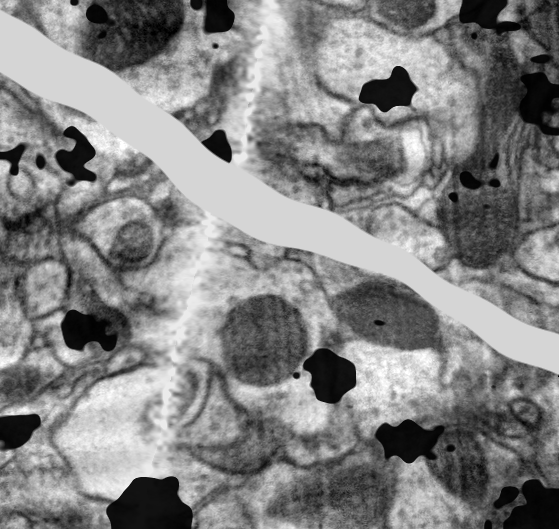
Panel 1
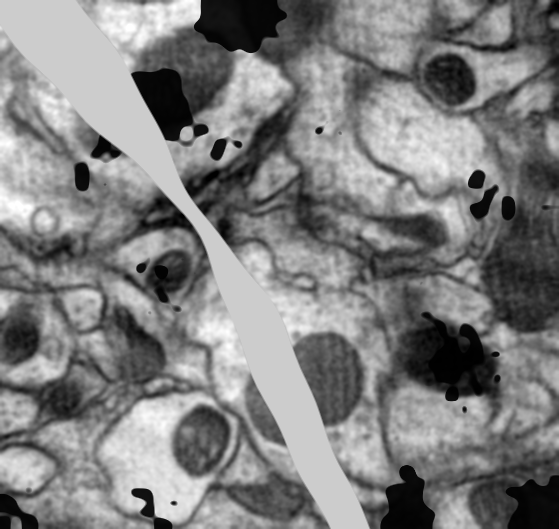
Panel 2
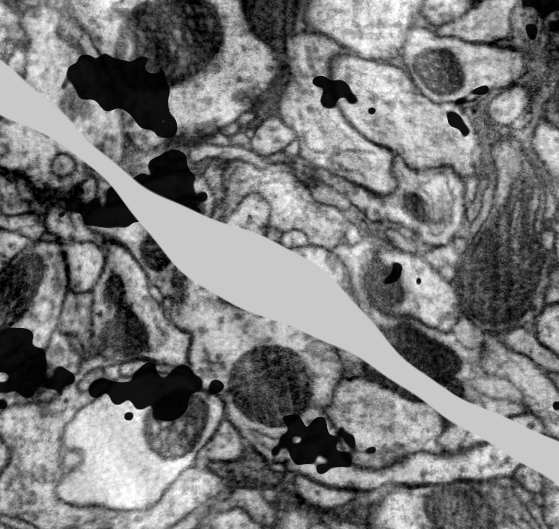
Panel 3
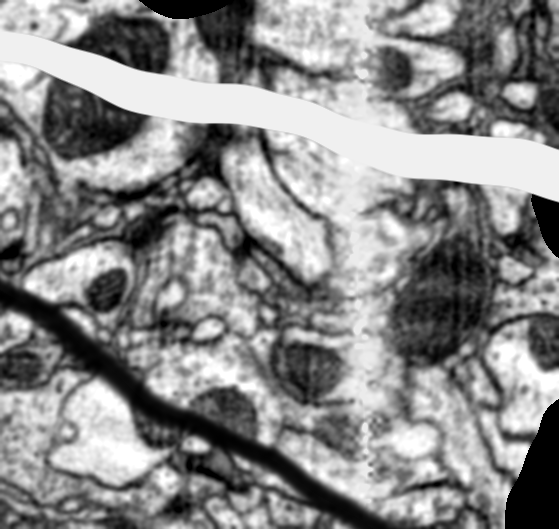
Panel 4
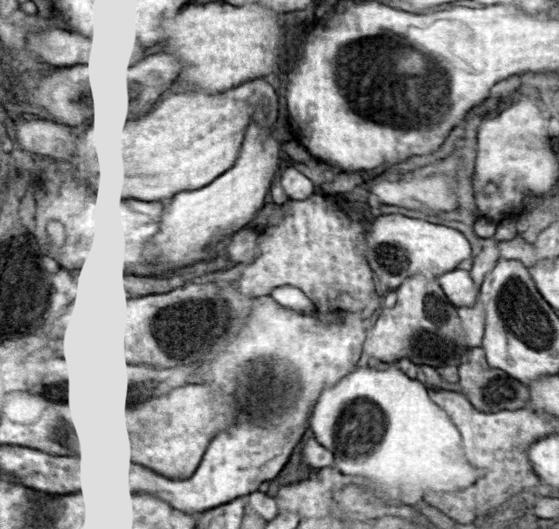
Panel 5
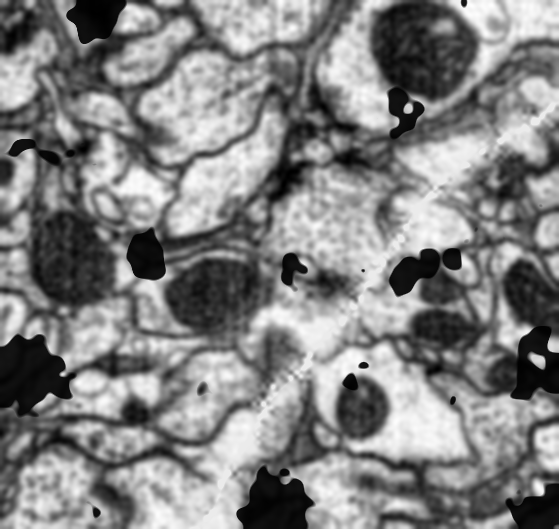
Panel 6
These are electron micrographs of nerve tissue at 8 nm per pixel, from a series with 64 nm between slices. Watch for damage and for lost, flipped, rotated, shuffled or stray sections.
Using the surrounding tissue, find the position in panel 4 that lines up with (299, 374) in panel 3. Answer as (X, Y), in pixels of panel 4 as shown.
(249, 420)

